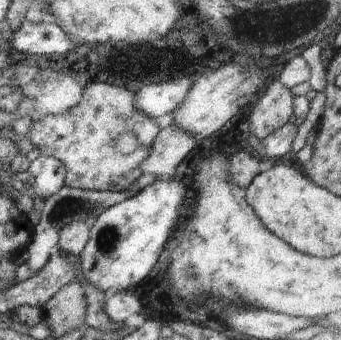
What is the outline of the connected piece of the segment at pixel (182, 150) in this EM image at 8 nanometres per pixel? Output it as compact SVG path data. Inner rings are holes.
M177 124L165 126L153 140L149 156L141 164L141 176L174 177L179 164L188 161L187 156L198 144L189 132L183 132Z

